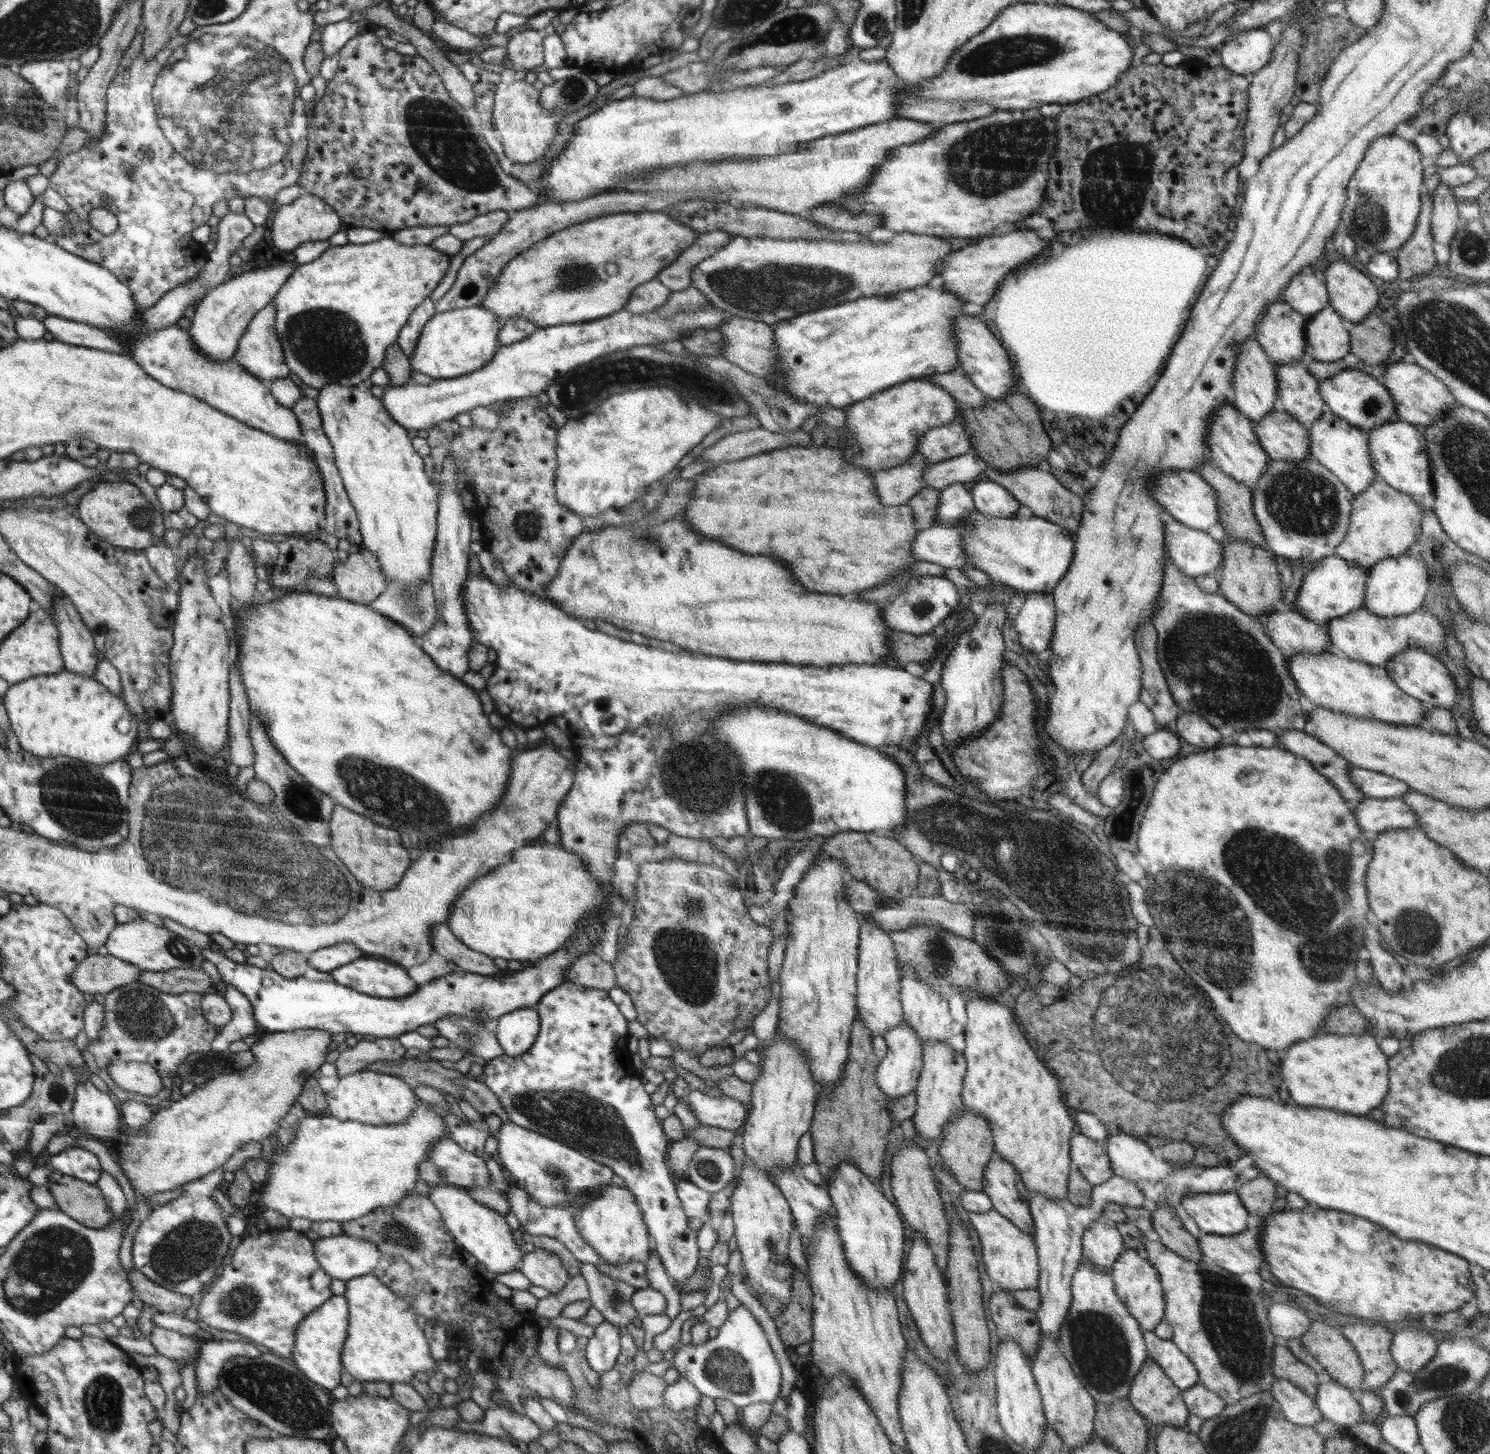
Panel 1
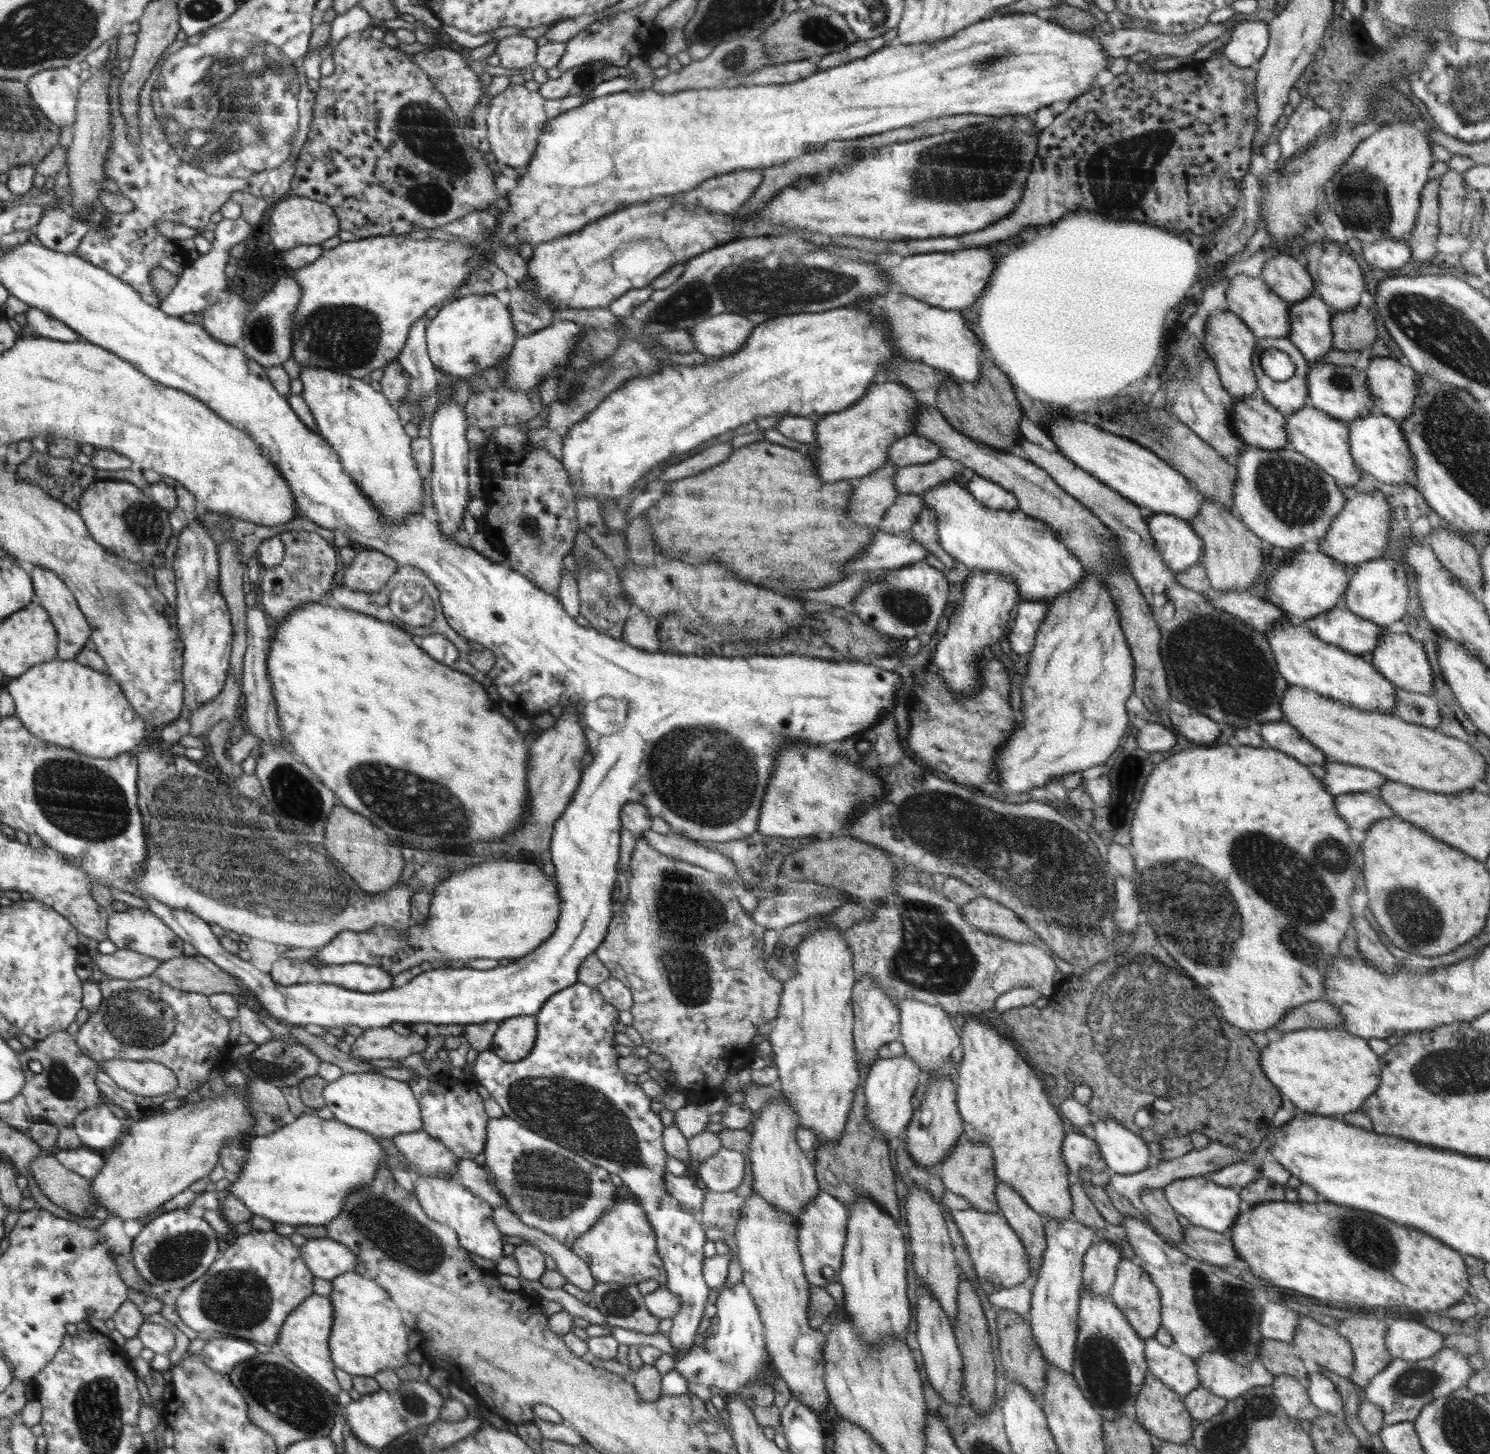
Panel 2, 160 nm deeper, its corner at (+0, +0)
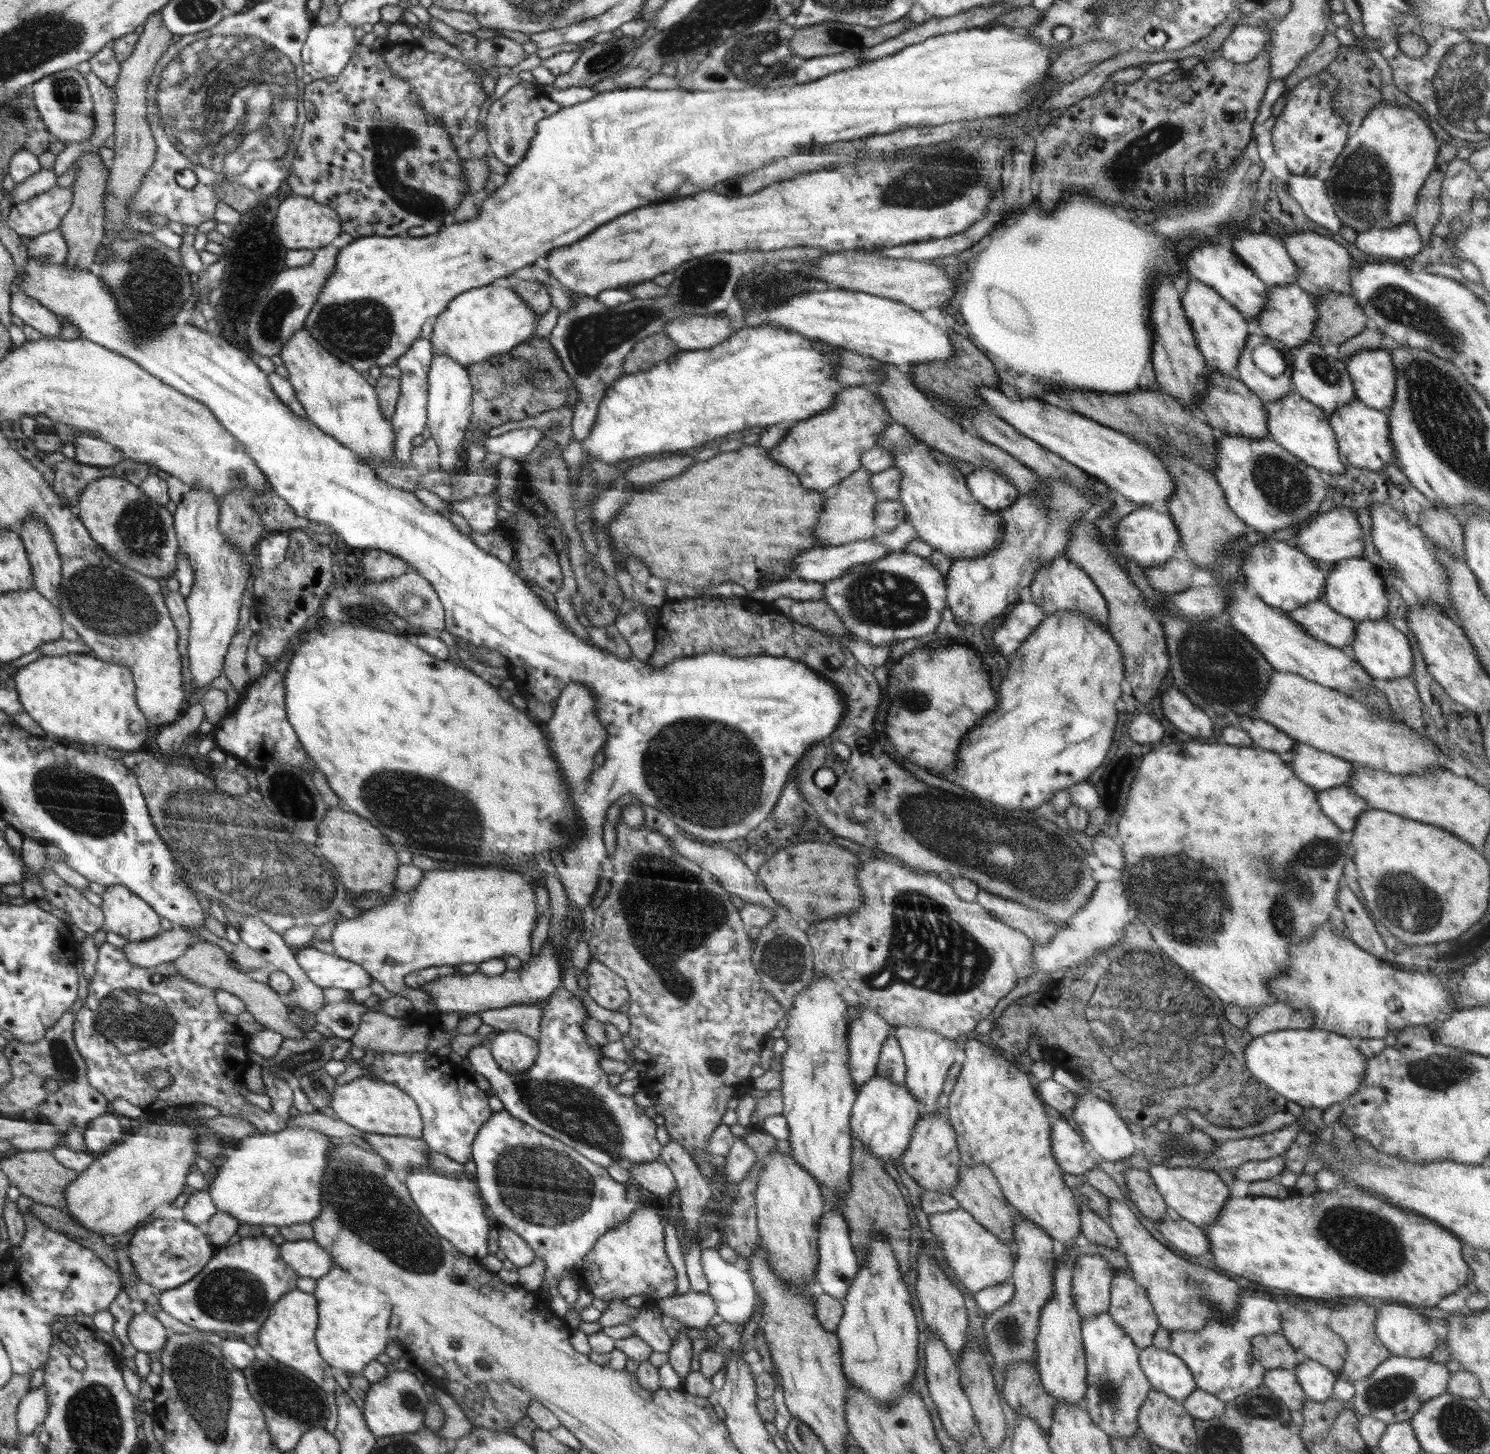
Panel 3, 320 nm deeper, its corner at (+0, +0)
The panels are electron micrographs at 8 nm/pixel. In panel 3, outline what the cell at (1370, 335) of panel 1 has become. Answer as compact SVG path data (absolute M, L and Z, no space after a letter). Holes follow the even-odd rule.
M1329 292L1313 295L1318 311L1311 336L1318 338L1322 346L1341 345L1367 327L1368 317L1350 294Z

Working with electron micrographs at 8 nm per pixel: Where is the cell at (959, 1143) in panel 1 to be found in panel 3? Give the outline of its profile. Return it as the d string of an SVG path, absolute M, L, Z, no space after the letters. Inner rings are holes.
M984 1164L976 1167L961 1166L958 1170L959 1181L952 1189L952 1196L959 1203L959 1207L967 1210L974 1220L978 1221L986 1230L1004 1242L1014 1242L1014 1215L1016 1210L1009 1205L1001 1192L997 1178Z

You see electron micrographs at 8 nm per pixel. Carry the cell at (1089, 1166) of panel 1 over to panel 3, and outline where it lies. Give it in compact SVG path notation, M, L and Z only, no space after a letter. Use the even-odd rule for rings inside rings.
M1065 1117L1052 1122L1052 1153L1064 1173L1078 1176L1094 1168L1100 1169L1098 1162L1089 1156L1084 1147L1086 1140L1067 1124Z

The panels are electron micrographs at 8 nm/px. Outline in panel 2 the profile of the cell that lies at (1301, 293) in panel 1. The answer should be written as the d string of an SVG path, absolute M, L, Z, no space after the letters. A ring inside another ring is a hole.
M1269 253L1271 257L1263 262L1261 271L1259 272L1261 279L1274 291L1282 300L1286 300L1288 304L1302 302L1303 298L1308 295L1316 294L1312 277L1307 268L1299 264L1294 257L1286 255L1286 253Z

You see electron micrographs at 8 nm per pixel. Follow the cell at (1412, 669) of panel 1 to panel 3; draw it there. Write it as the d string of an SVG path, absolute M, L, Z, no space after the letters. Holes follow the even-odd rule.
M1382 619L1356 623L1352 646L1348 647L1348 651L1374 680L1386 682L1411 676L1414 672L1414 660L1408 636Z

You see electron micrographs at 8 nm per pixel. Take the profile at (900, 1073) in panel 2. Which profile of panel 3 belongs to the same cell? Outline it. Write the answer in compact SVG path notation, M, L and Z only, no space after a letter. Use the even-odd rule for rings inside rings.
M875 1074L866 1084L858 1088L857 1097L850 1115L851 1135L860 1139L874 1157L878 1157L883 1164L897 1163L904 1155L912 1137L912 1129L921 1116L917 1100L911 1095L909 1088L903 1082L894 1084L890 1078L880 1078Z

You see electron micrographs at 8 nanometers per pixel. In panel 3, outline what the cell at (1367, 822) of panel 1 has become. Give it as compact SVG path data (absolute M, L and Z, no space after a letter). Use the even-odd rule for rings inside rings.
M1346 785L1318 791L1317 801L1321 811L1347 835L1353 830L1358 816L1368 809L1366 801Z

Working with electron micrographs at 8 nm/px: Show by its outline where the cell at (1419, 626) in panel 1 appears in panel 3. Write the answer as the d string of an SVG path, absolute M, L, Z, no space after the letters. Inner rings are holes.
M1324 600L1306 603L1288 611L1287 615L1316 640L1338 649L1348 650L1352 646L1356 620L1336 612Z

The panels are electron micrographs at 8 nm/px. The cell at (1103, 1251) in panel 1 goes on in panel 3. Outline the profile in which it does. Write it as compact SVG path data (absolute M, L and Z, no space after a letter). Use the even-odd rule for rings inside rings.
M1081 1255L1072 1272L1071 1287L1076 1310L1081 1320L1107 1312L1111 1280L1116 1275L1102 1255Z

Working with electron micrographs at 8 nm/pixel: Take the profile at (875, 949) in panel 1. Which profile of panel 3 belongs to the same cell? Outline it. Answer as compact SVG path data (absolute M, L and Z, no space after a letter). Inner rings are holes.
M858 1006L857 1009L860 1017L852 1021L847 1034L847 1063L852 1080L860 1087L875 1075L883 1040L893 1027L867 1006Z

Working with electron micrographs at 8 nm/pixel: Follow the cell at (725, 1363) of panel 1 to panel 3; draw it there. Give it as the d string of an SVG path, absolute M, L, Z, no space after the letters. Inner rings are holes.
M718 1247L701 1250L702 1271L708 1281L708 1294L714 1299L717 1306L717 1314L725 1321L732 1324L745 1324L751 1320L751 1316L757 1305L757 1294L750 1274L742 1264L732 1265L725 1262L718 1254Z

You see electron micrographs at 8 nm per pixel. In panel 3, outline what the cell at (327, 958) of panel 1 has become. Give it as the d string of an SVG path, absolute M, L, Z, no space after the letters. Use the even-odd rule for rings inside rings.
M478 868L478 870L433 870L426 871L424 878L420 881L420 884L412 890L412 892L396 891L392 895L388 895L385 898L384 904L374 906L370 909L362 911L358 916L351 918L352 920L342 920L336 924L331 940L334 946L334 952L332 953L337 957L342 957L346 960L354 961L361 964L362 968L366 969L366 972L378 982L385 986L392 996L400 995L411 1001L414 1006L415 1012L418 1014L430 1014L437 1010L434 1000L432 1000L431 990L432 982L421 986L420 988L412 989L407 985L404 986L404 976L412 974L414 970L422 970L422 968L430 968L430 966L448 966L448 965L461 965L466 962L484 962L484 960L490 960L492 958L502 958L502 956L517 956L521 960L521 965L524 966L530 960L532 950L530 950L530 938L532 938L532 930L534 929L534 916L536 916L536 910L534 910L534 888L528 884L528 880L516 872L506 872L506 870L500 870L500 868L486 868L486 870L492 870L488 876L484 876L484 868Z

